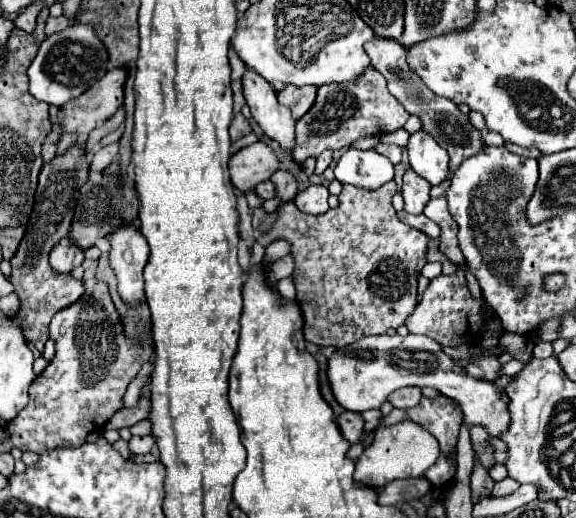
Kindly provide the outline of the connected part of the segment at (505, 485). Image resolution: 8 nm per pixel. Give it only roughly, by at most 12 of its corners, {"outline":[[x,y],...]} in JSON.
{"outline":[[506,477],[494,483],[492,495],[502,497],[520,487],[518,481]]}

